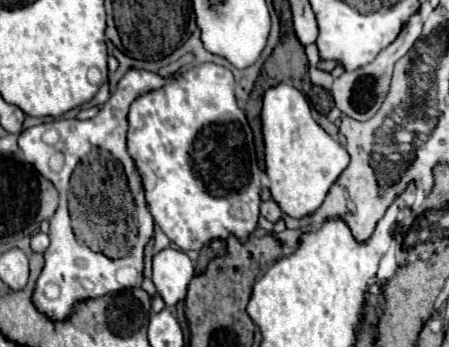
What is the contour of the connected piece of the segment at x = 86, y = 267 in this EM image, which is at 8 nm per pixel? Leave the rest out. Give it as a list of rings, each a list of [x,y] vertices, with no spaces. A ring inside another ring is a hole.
[[[133,67],[117,83],[115,93],[109,97],[109,101],[103,105],[97,117],[85,121],[63,119],[55,123],[43,123],[25,129],[19,135],[19,147],[27,163],[31,163],[59,191],[59,207],[49,221],[51,245],[45,251],[45,265],[31,297],[35,309],[51,321],[67,321],[73,315],[75,305],[85,299],[97,299],[113,291],[139,287],[143,283],[143,249],[147,241],[153,237],[153,217],[143,197],[141,177],[135,169],[133,159],[125,149],[127,111],[135,97],[151,89],[159,89],[165,83],[167,79],[163,79],[161,75]],[[49,129],[55,129],[59,133],[59,139],[55,143],[45,141],[45,133]],[[53,153],[63,153],[65,157],[61,171],[49,169],[49,159]],[[67,193],[69,193],[69,213],[67,213]]]

